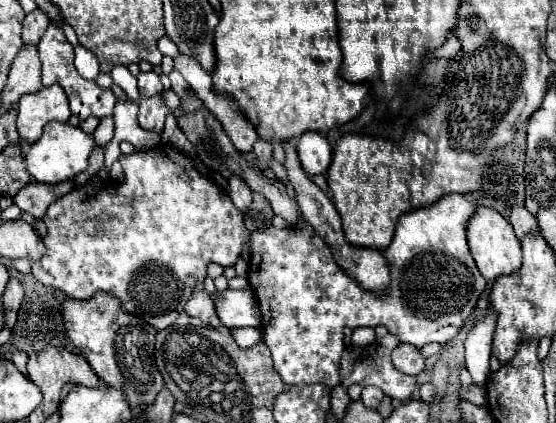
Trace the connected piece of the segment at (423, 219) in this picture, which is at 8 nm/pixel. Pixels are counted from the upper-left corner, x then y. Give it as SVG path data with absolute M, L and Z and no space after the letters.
M449 194L429 208L419 208L415 212L407 212L399 218L395 236L383 256L391 268L391 286L383 298L377 294L365 292L353 278L349 278L335 262L327 244L317 236L317 232L305 224L305 220L279 230L269 226L263 232L253 232L253 254L249 258L249 284L259 298L261 308L261 326L265 334L265 344L271 350L275 370L283 378L285 384L305 386L305 384L327 384L337 386L341 382L339 376L339 358L345 350L343 344L343 328L359 328L359 326L387 326L387 330L399 336L401 342L413 344L415 348L423 348L425 344L437 342L445 344L453 338L473 314L481 292L487 282L475 266L475 260L469 252L467 244L467 222L475 214L477 204L467 200L463 194Z

